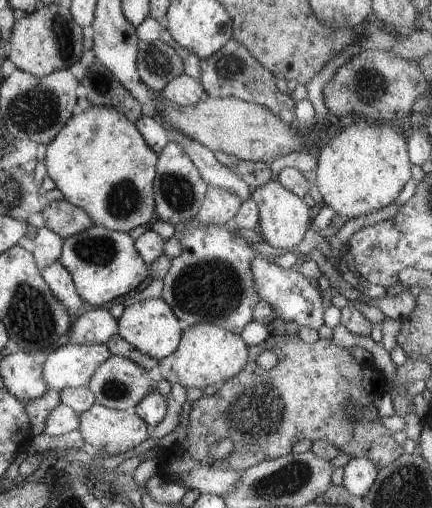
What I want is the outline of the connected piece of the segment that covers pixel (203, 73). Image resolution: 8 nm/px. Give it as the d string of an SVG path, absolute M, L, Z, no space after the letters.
M230 38L218 51L200 60L199 82L209 97L225 98L237 97L244 101L266 106L272 113L278 114L287 124L296 124L296 101L290 93L283 94L276 88L276 78L253 55L239 44L234 38Z

